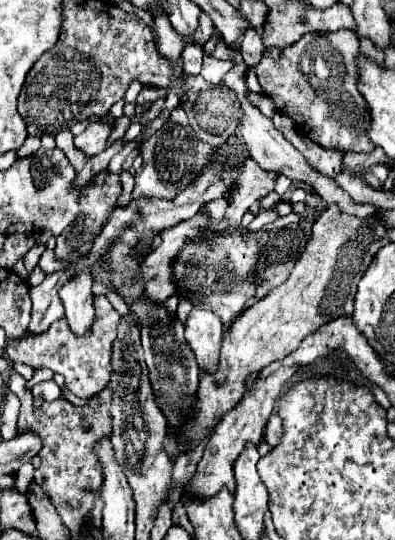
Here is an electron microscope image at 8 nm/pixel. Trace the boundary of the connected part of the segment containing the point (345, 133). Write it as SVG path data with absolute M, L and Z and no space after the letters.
M324 31L322 35L304 35L298 43L292 43L282 51L280 63L272 65L268 63L268 57L262 57L262 61L256 67L258 81L262 85L264 95L268 95L276 109L288 115L314 143L336 149L336 151L362 151L370 153L374 151L374 143L370 143L370 137L366 131L370 129L370 111L366 109L366 99L362 99L358 91L358 65L356 57L360 51L358 35L354 31Z

